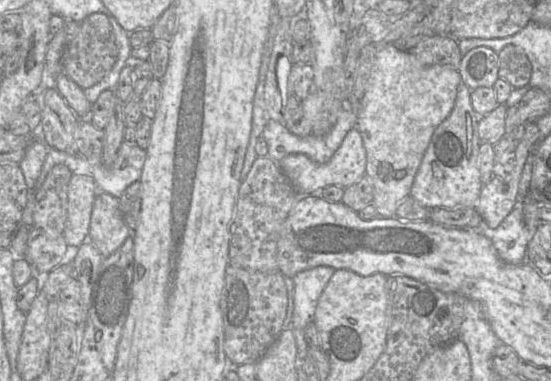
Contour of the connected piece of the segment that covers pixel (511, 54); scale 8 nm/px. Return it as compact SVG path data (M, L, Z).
M506 45L499 53L499 78L504 79L512 88L526 86L531 78L532 66L523 49Z

